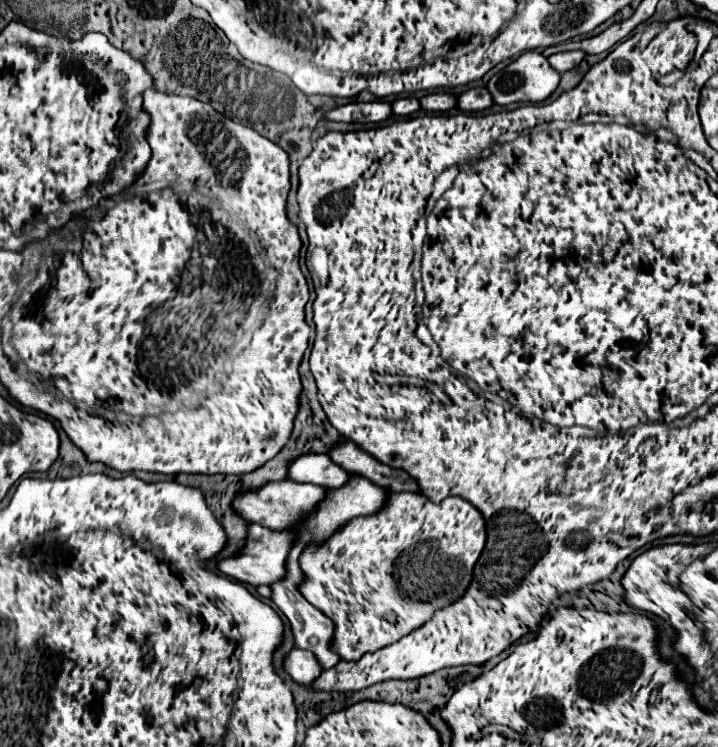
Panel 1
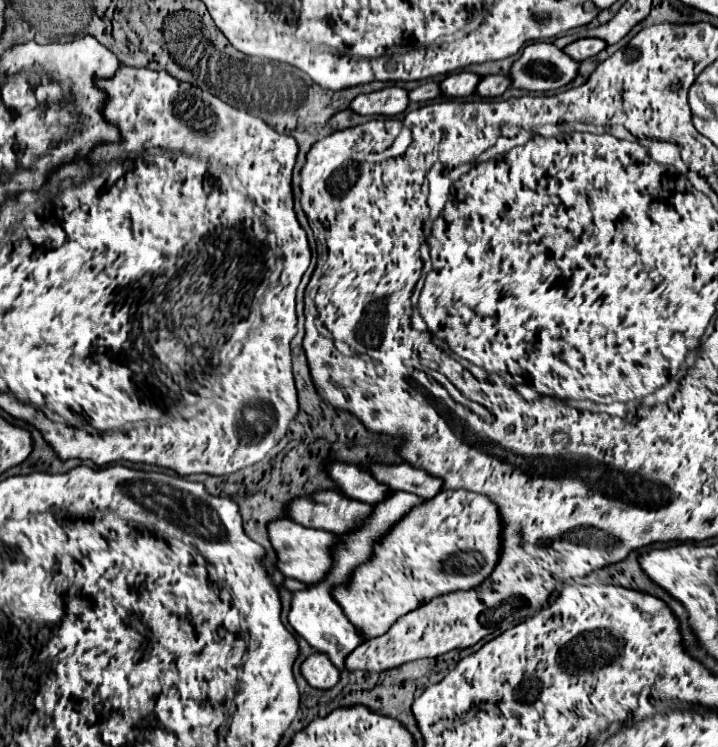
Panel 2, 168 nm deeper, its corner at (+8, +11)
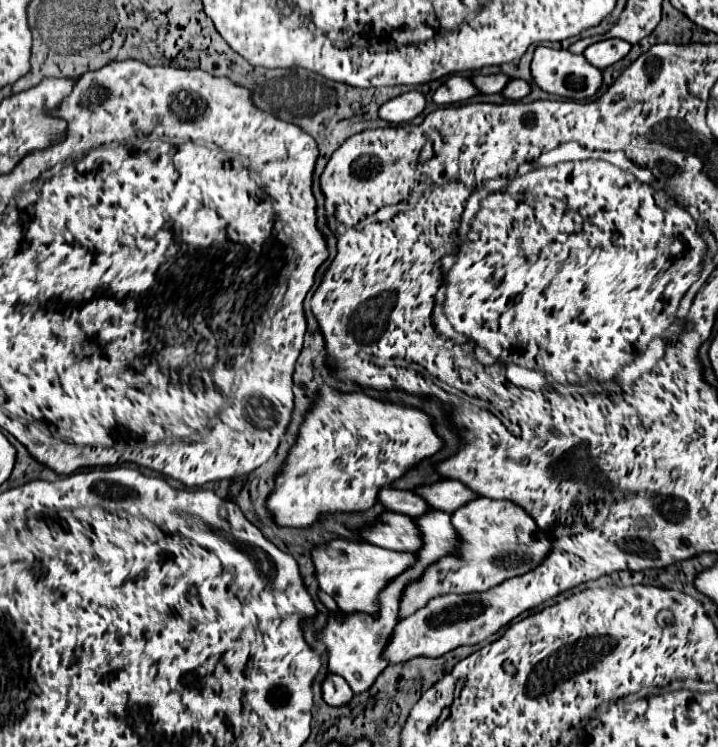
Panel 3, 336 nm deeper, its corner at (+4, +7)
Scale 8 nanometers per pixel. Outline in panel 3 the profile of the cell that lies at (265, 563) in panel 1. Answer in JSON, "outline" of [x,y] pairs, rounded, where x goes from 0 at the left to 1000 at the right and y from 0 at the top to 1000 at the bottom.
{"outline":[[[465,720],[454,728],[446,728],[446,734],[435,734],[432,744],[440,760],[437,771],[446,790],[462,798],[474,811],[474,817],[479,819],[499,817],[513,822],[526,819],[524,801],[529,790],[538,784],[538,779],[554,771],[565,758],[577,752],[577,744],[571,739],[546,739],[513,726],[487,726],[476,720]]]}

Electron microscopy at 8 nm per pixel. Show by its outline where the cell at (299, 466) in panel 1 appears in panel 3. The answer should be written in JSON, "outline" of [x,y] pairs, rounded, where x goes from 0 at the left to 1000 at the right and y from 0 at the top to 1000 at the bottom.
{"outline":[[[546,651],[532,653],[532,656],[526,659],[526,672],[529,672],[538,683],[557,685],[557,688],[568,688],[568,691],[585,691],[585,688],[591,688],[591,685],[599,683],[599,677],[596,677],[585,664],[579,664],[577,659],[552,656],[552,653],[546,653]]]}

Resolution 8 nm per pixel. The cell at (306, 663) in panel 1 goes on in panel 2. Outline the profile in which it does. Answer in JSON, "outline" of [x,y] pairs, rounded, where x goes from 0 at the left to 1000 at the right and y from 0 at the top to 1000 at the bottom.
{"outline":[[[437,873],[421,889],[421,905],[435,921],[443,921],[443,924],[457,924],[468,918],[474,910],[474,900],[468,897],[468,892],[457,884],[457,878],[443,876],[443,873]]]}

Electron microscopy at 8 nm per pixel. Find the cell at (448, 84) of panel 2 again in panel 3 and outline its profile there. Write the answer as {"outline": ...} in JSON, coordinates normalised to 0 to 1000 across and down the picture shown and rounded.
{"outline":[[[688,99],[688,102],[657,102],[657,110],[663,112],[666,123],[671,123],[671,126],[694,126],[694,123],[705,115],[708,107],[710,107],[710,104],[702,102],[702,99]]]}

